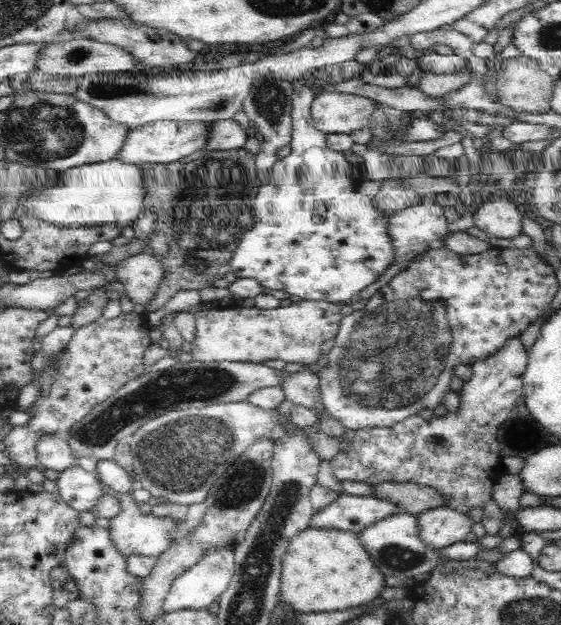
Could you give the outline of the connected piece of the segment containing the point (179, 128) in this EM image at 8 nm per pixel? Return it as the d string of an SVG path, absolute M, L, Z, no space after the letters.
M159 120L129 130L123 148L117 153L117 159L127 164L143 163L172 164L183 157L201 151L210 141L213 122Z

